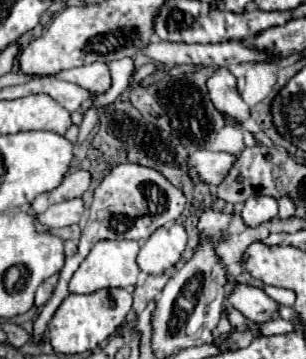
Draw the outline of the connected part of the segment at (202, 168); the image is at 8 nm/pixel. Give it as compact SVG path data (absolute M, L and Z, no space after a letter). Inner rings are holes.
M195 149L189 153L189 159L187 159L187 175L193 179L193 183L219 185L229 173L233 161L235 161L235 155L229 155L229 153Z

